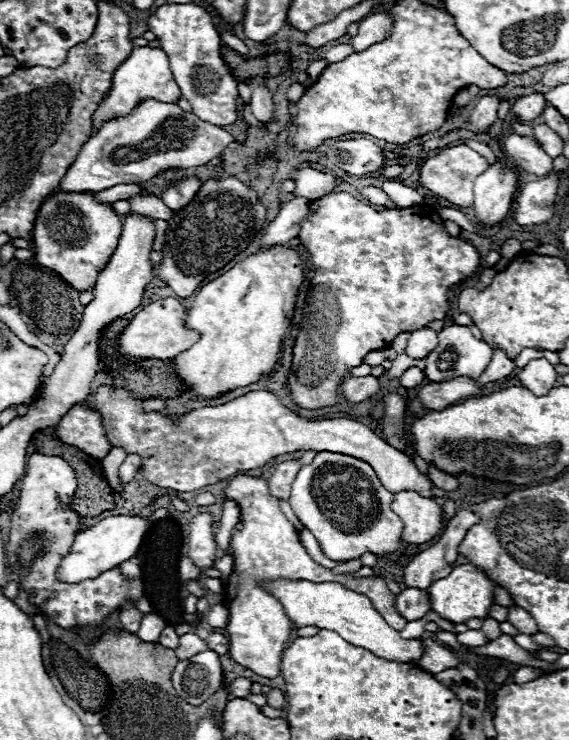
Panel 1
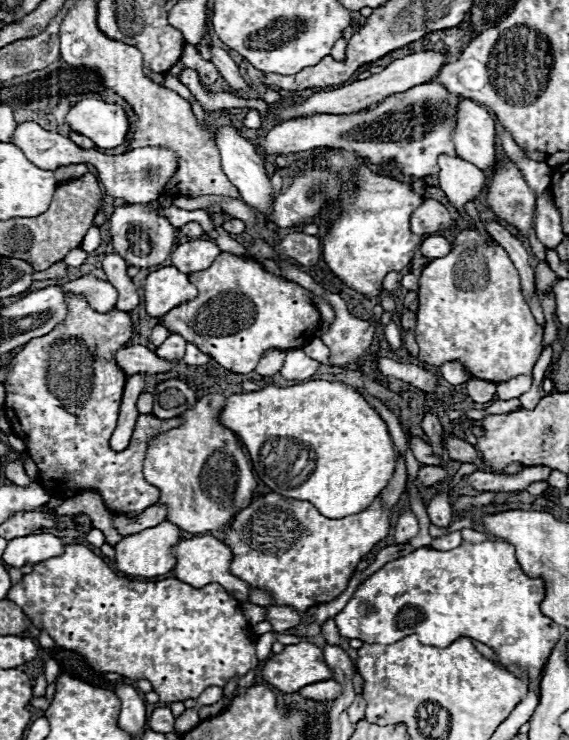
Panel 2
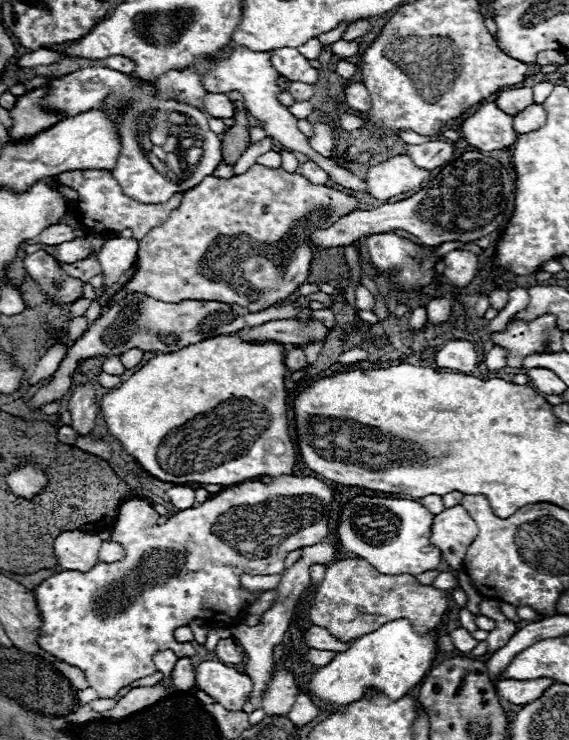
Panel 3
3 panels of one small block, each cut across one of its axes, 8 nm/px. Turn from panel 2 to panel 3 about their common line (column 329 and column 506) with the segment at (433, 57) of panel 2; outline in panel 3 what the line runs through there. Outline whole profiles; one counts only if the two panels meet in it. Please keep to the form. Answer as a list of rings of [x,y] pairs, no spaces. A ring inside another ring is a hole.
[[[510,88],[510,90],[500,92],[500,96],[496,98],[496,106],[502,112],[508,112],[510,116],[516,116],[524,108],[528,108],[530,104],[534,104],[532,88]]]

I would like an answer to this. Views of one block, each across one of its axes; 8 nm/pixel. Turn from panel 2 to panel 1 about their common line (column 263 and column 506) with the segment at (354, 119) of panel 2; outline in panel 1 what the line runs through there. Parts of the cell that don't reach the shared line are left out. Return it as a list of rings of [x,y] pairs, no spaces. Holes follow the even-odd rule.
[[[512,134],[504,142],[504,152],[526,172],[544,176],[552,168],[552,158],[530,138]]]

